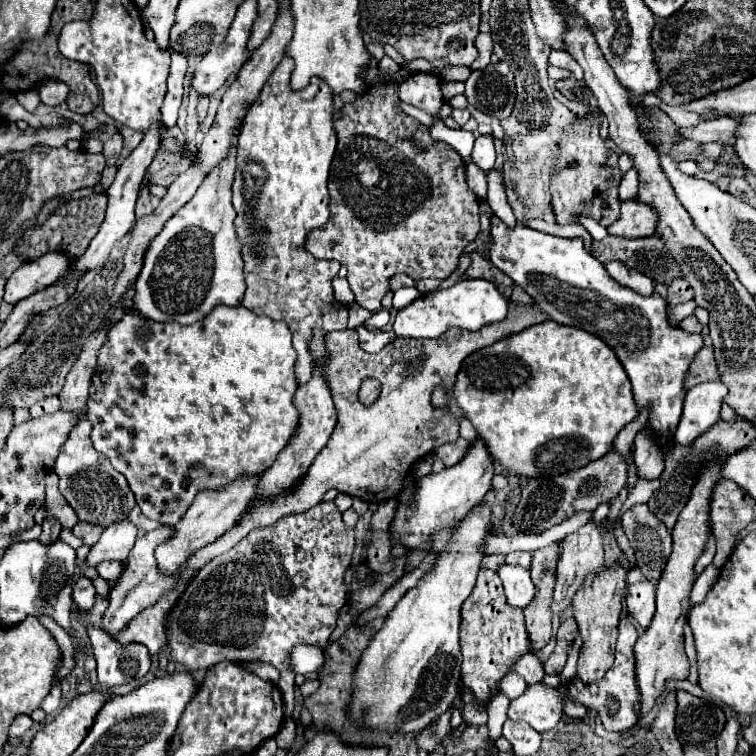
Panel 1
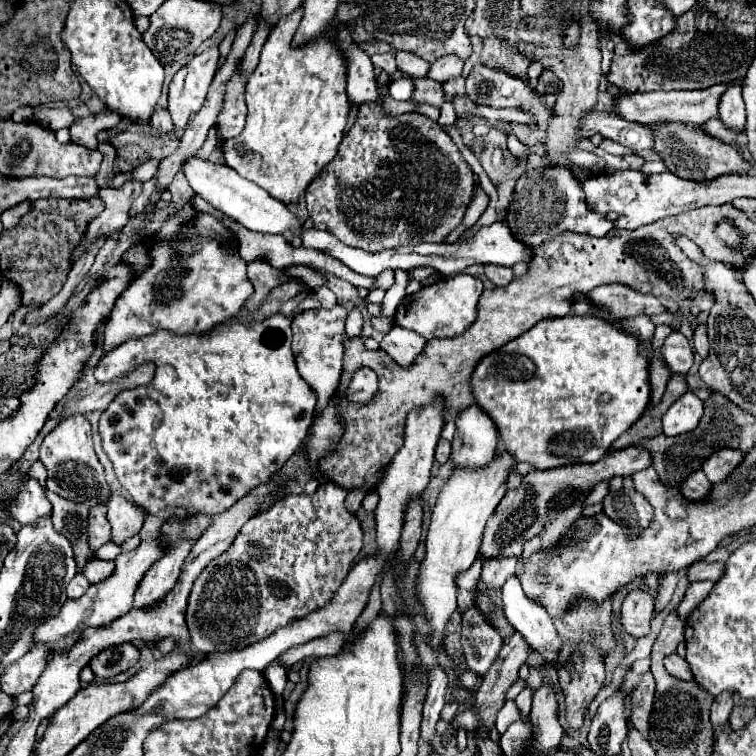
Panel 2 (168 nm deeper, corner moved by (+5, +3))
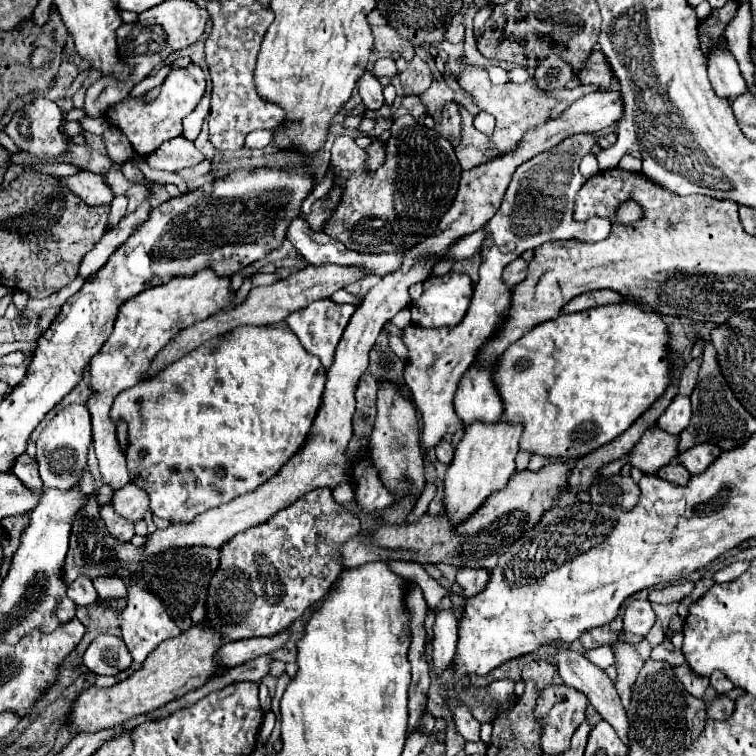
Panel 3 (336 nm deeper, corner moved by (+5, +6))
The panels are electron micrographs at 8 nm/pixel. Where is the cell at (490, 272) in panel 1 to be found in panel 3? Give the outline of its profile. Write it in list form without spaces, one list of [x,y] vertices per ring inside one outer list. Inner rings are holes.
[[[521,257],[515,259],[515,261],[511,261],[511,263],[505,267],[505,271],[503,271],[503,279],[505,279],[505,283],[507,283],[509,287],[521,283],[525,277],[527,277],[527,261],[523,261]]]

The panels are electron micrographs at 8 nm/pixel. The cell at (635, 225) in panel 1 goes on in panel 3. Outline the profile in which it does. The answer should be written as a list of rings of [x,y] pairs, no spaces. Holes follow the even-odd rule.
[[[625,203],[625,205],[621,205],[619,209],[617,209],[617,221],[619,223],[631,223],[631,221],[637,221],[637,219],[641,219],[641,215],[643,215],[643,209],[637,205],[637,203]]]

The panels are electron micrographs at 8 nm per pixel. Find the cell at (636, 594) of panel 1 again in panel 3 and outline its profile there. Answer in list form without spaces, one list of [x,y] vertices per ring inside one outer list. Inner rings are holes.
[[[633,601],[625,609],[623,623],[625,623],[625,627],[623,627],[625,631],[631,631],[635,635],[645,637],[655,623],[655,613],[651,609],[651,603],[649,601]]]

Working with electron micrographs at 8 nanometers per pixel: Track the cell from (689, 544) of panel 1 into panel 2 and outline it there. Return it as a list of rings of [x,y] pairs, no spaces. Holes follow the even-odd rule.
[[[669,654],[665,658],[665,668],[671,676],[679,678],[679,680],[691,680],[691,670],[689,670],[689,664],[679,656],[679,654]]]

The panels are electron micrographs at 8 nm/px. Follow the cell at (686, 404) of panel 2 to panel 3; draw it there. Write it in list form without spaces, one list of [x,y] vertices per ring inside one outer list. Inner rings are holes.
[[[677,395],[665,409],[665,413],[659,417],[657,427],[671,435],[679,435],[689,425],[689,419],[691,419],[691,401],[689,397]]]

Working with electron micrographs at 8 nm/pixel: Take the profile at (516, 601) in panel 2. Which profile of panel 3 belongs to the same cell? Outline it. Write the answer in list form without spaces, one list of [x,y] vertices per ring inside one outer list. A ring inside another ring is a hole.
[[[559,649],[557,657],[555,657],[555,665],[559,667],[559,675],[563,679],[565,685],[569,687],[577,687],[577,691],[587,695],[587,701],[593,705],[593,709],[605,719],[609,721],[609,725],[617,731],[617,735],[627,743],[627,733],[629,733],[629,723],[621,705],[621,699],[615,691],[613,681],[607,677],[607,673],[603,669],[599,669],[597,665],[593,665],[589,659],[585,659],[581,653],[571,651],[571,649]]]

